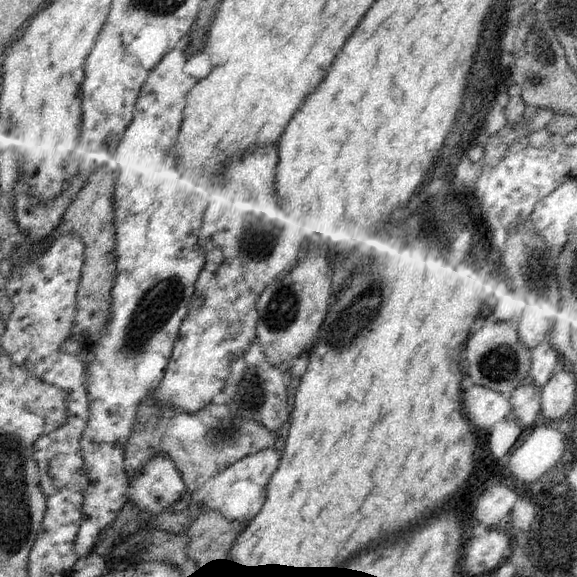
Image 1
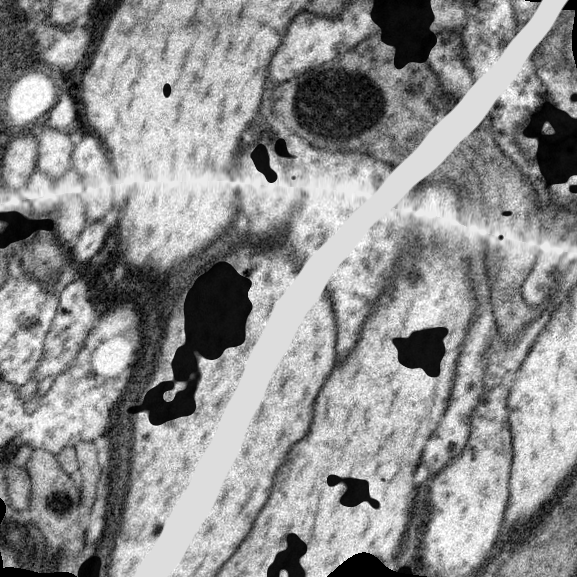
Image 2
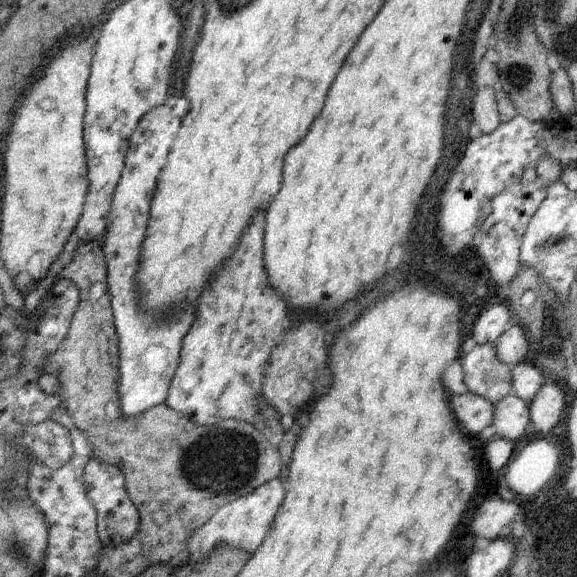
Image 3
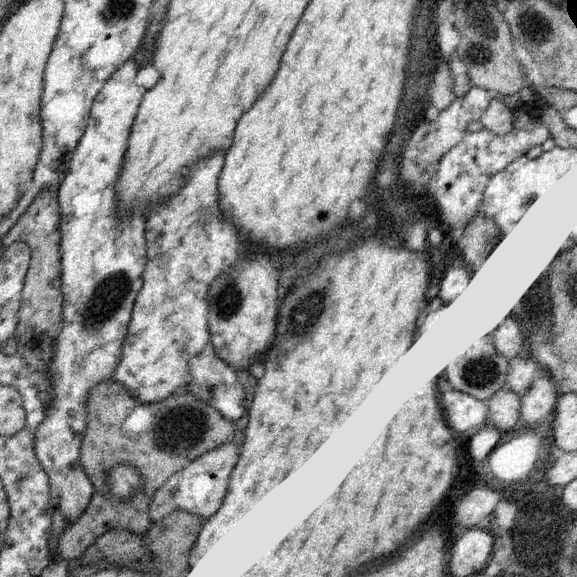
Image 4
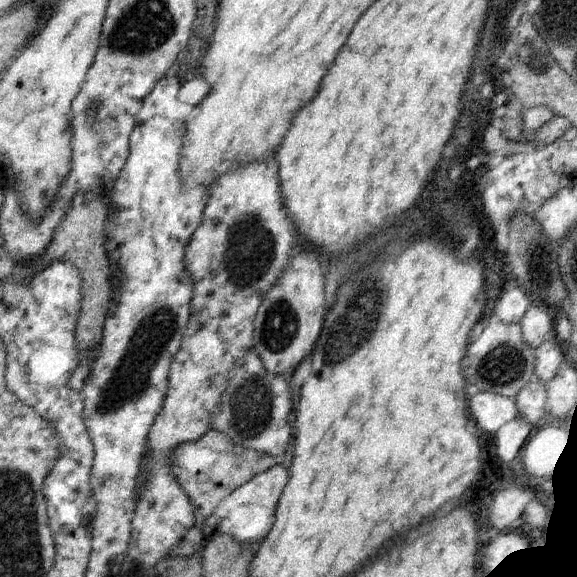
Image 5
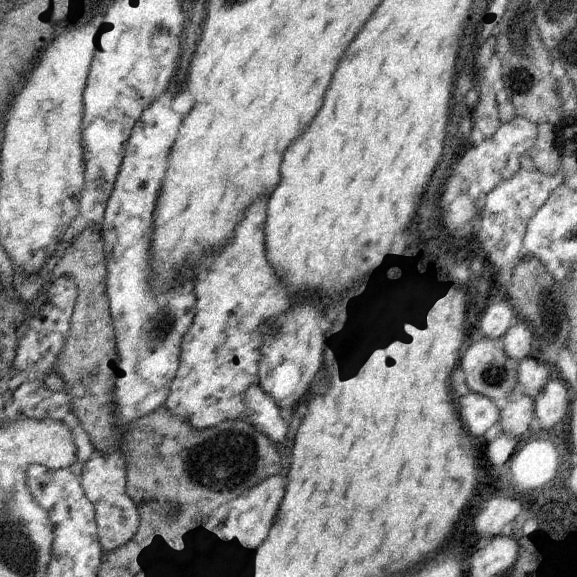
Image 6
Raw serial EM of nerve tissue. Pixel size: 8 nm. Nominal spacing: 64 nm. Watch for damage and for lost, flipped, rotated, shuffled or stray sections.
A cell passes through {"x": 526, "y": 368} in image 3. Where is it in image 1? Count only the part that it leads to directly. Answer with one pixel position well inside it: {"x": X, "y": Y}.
{"x": 545, "y": 363}

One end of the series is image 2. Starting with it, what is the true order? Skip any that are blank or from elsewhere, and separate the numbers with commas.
2, 3, 6, 4, 1, 5

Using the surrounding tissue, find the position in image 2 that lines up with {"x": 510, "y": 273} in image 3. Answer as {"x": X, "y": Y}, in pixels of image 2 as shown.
{"x": 64, "y": 296}

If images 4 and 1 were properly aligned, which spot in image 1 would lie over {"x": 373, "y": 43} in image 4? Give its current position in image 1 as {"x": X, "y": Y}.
{"x": 431, "y": 62}

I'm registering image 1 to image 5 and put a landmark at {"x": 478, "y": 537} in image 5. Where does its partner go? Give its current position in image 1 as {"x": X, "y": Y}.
{"x": 467, "y": 530}

